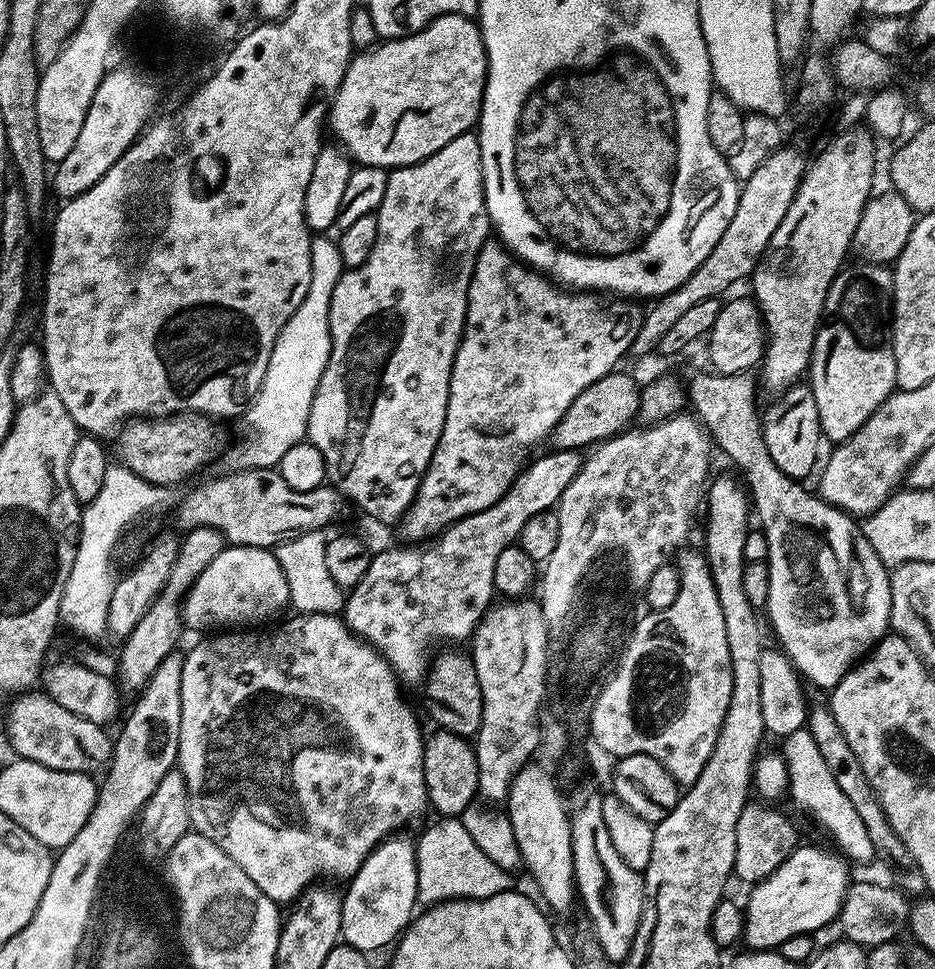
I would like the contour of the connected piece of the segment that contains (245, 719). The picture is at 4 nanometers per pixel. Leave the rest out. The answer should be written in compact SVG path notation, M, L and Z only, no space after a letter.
M303 614L293 615L293 620L288 620L285 624L277 626L273 632L268 632L265 636L259 636L256 630L224 630L219 634L209 635L201 644L196 644L185 655L182 660L182 722L180 723L180 745L178 746L178 754L176 755L178 767L181 774L186 778L186 790L188 791L188 805L190 806L190 818L192 819L191 827L199 832L201 836L210 838L219 846L226 855L238 862L238 866L242 866L242 870L246 870L246 878L250 878L250 882L254 882L254 886L258 886L258 890L262 890L262 894L266 894L266 898L276 901L277 905L291 905L293 901L299 898L305 890L313 887L323 876L344 876L351 878L356 871L362 866L364 859L371 854L373 850L385 839L392 836L403 824L408 824L411 820L416 820L424 811L429 811L428 791L426 790L426 778L424 777L424 741L425 733L420 733L420 724L416 721L416 712L410 705L404 701L404 696L400 693L402 689L401 681L396 675L396 671L391 668L388 661L372 647L367 644L359 636L355 636L348 629L348 625L344 623L339 615L331 616L330 614Z

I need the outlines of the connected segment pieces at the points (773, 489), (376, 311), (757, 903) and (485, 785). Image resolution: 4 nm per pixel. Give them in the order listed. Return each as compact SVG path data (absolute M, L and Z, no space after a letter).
M696 372L686 380L686 396L711 443L732 459L734 467L744 475L743 483L750 493L754 516L760 519L759 531L766 534L769 568L769 598L766 613L776 631L779 647L791 660L797 672L809 685L831 690L854 667L854 662L872 651L890 628L892 578L889 569L874 554L874 546L851 515L804 489L799 480L792 480L770 458L766 450L761 409L756 409L758 380L755 375L721 376Z
M475 131L467 132L454 138L454 142L446 142L446 146L442 146L442 150L430 154L430 158L426 158L422 162L411 164L405 168L391 169L386 182L386 198L382 198L374 215L378 222L378 230L376 231L376 245L370 250L370 258L366 258L366 262L362 262L362 266L344 271L338 278L338 286L334 286L334 294L330 298L328 317L330 318L332 349L330 358L326 362L326 370L322 370L322 378L316 387L314 402L310 406L307 439L322 454L324 465L328 468L326 480L331 487L343 494L347 501L352 503L353 500L366 515L373 516L378 523L394 523L393 525L395 525L397 522L403 521L404 516L408 513L408 507L414 502L416 491L420 485L420 477L428 468L430 458L438 446L442 426L446 422L450 374L460 339L464 333L470 278L474 274L478 254L483 250L490 236L490 221L484 201L479 135Z
M797 846L761 884L755 885L744 908L743 943L752 950L776 950L796 935L816 934L819 928L835 921L844 904L850 877L843 855L835 856L824 848Z
M508 598L503 601L505 604L493 603L470 637L470 645L472 644L470 659L478 674L478 682L482 690L482 718L480 728L474 737L476 761L478 762L476 790L481 797L485 796L488 799L485 801L488 802L507 801L513 778L516 777L520 768L523 768L537 755L540 746L538 721L541 719L540 706L544 702L544 692L546 694L548 683L550 629L544 620L539 603L535 599L528 599Z

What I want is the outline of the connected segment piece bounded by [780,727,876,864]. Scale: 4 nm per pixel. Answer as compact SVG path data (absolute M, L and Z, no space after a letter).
M807 727L799 728L793 734L783 737L780 754L787 766L788 796L800 808L808 810L815 820L834 838L842 848L843 855L858 864L875 863L876 854L868 831L851 801L844 795L834 779L816 741Z

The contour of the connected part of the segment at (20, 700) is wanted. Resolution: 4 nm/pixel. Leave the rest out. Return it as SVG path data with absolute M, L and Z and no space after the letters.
M40 690L21 692L8 708L8 740L12 743L15 755L21 760L36 762L42 766L50 766L50 770L63 772L83 772L96 774L107 769L112 758L113 741L101 725L90 722L86 718L78 718L78 714L70 714L66 706L58 706L58 702Z

